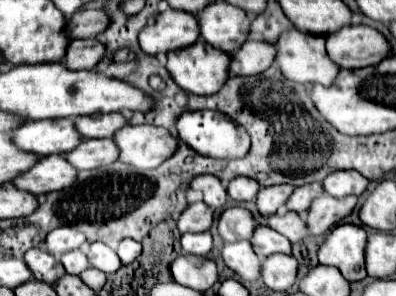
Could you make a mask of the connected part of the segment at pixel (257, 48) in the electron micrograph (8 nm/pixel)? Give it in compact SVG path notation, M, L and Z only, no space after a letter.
M248 38L234 54L230 54L232 76L256 76L262 74L274 62L276 48L262 40Z

